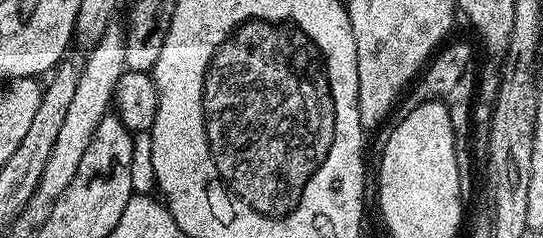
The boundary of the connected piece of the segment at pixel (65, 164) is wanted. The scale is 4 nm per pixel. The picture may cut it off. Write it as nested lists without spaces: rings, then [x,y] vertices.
[[[113,21],[106,29],[106,33],[102,33],[102,41],[98,41],[95,47],[87,52],[88,61],[86,59],[81,66],[78,86],[74,97],[70,100],[64,124],[58,138],[54,140],[54,149],[50,149],[50,161],[46,161],[46,169],[42,173],[38,189],[28,202],[28,211],[36,221],[45,219],[54,201],[62,197],[62,192],[65,191],[66,185],[70,185],[74,173],[78,173],[82,153],[90,149],[90,141],[94,137],[94,129],[98,129],[98,121],[102,121],[102,117],[109,114],[113,106],[116,85],[126,70],[124,32],[125,28],[121,24],[119,27],[119,22]]]

